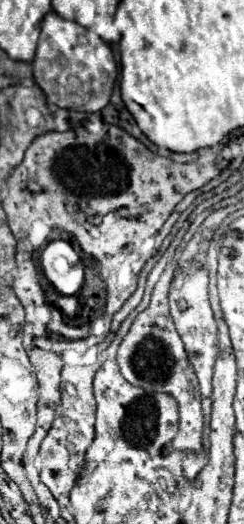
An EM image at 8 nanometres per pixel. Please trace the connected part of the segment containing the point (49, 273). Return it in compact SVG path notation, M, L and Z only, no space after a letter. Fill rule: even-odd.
M68 241L48 243L40 257L40 263L46 279L62 295L74 295L82 287L84 267Z

